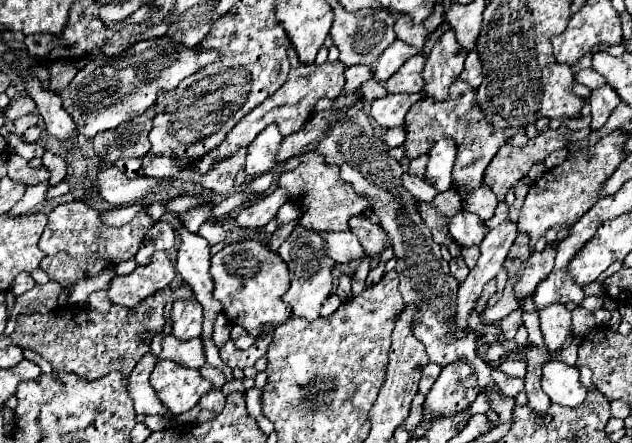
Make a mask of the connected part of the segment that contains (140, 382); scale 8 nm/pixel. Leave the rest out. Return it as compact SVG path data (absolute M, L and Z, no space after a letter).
M145 354L145 358L135 366L135 370L131 372L131 376L127 378L127 392L133 400L133 406L136 414L140 411L144 413L152 413L166 417L167 408L163 406L161 400L157 398L155 390L149 384L149 374L155 368L155 356Z

